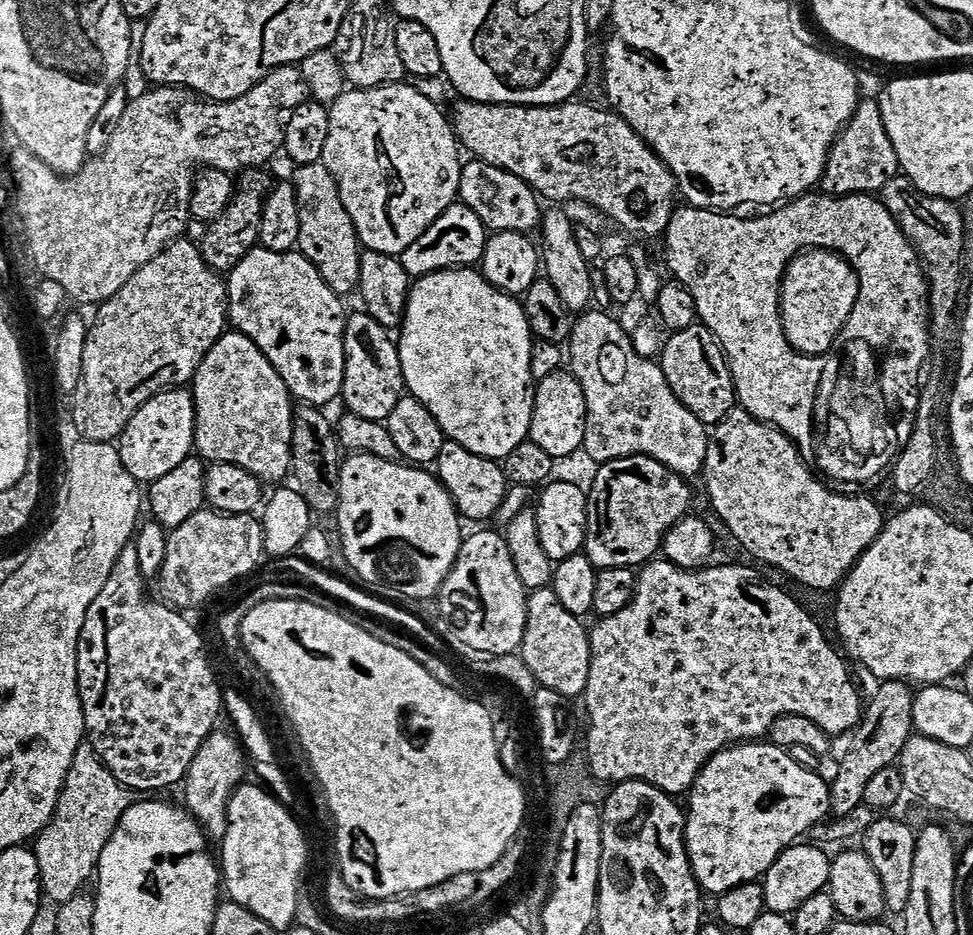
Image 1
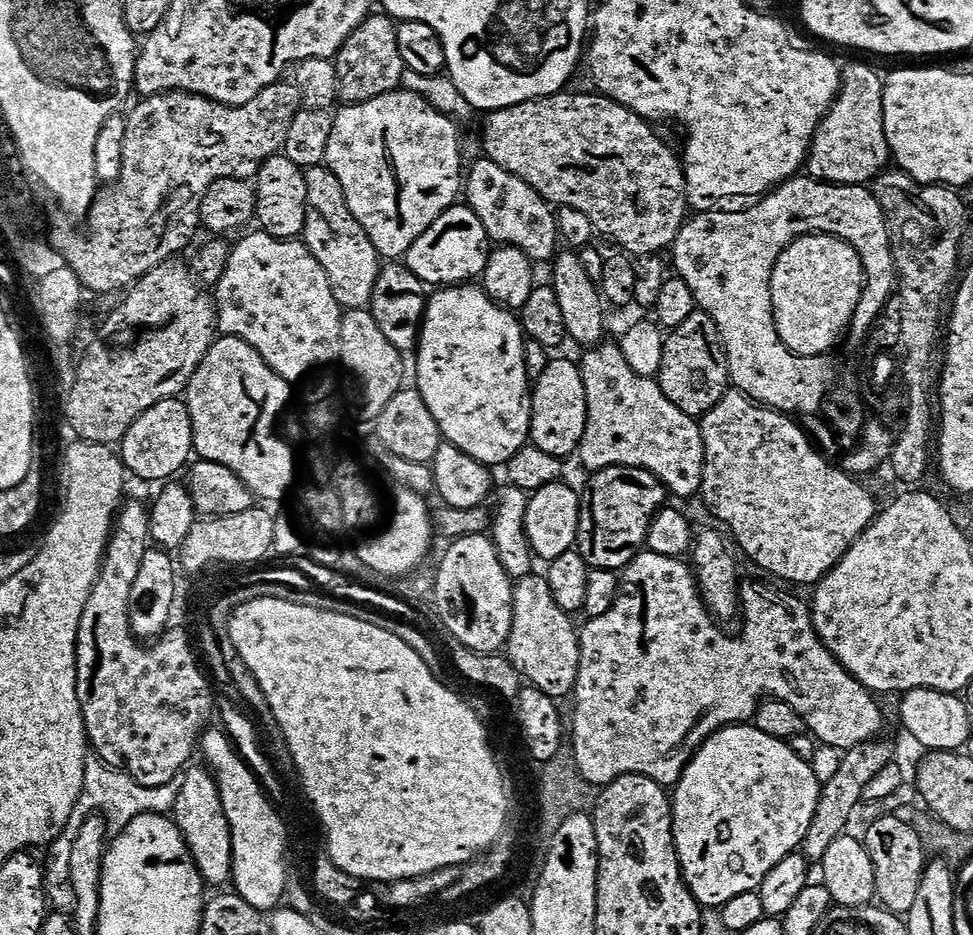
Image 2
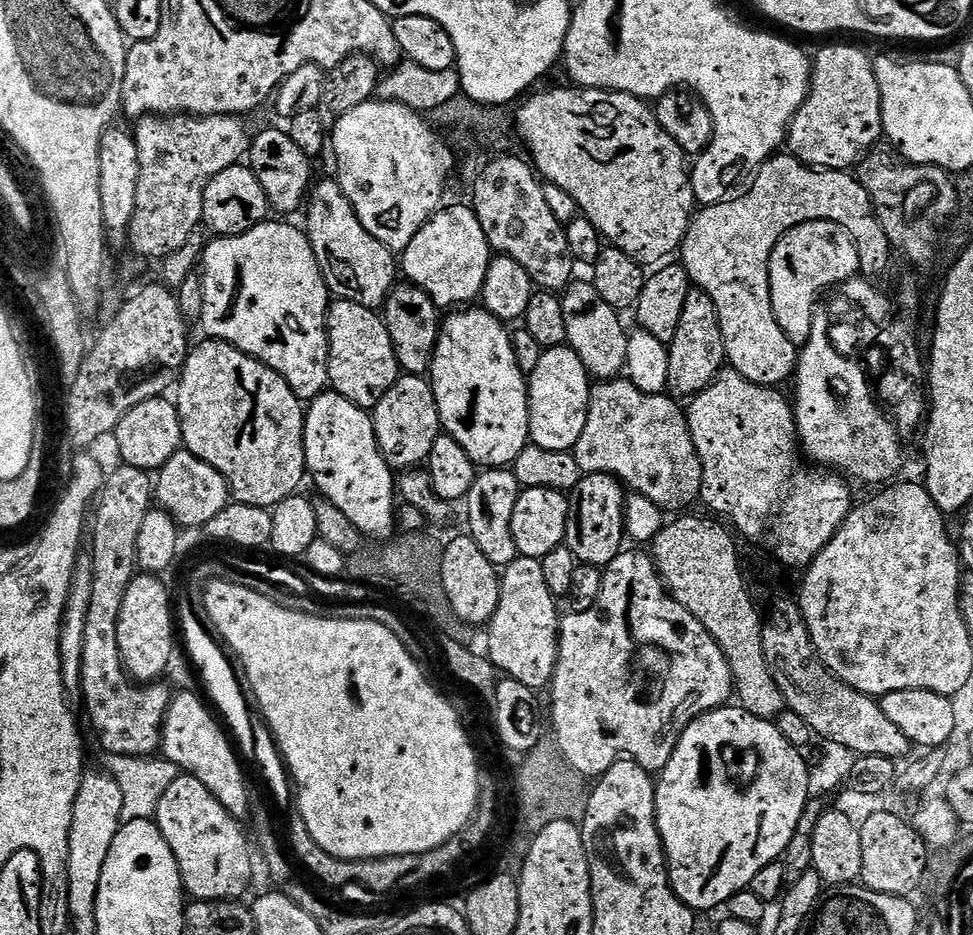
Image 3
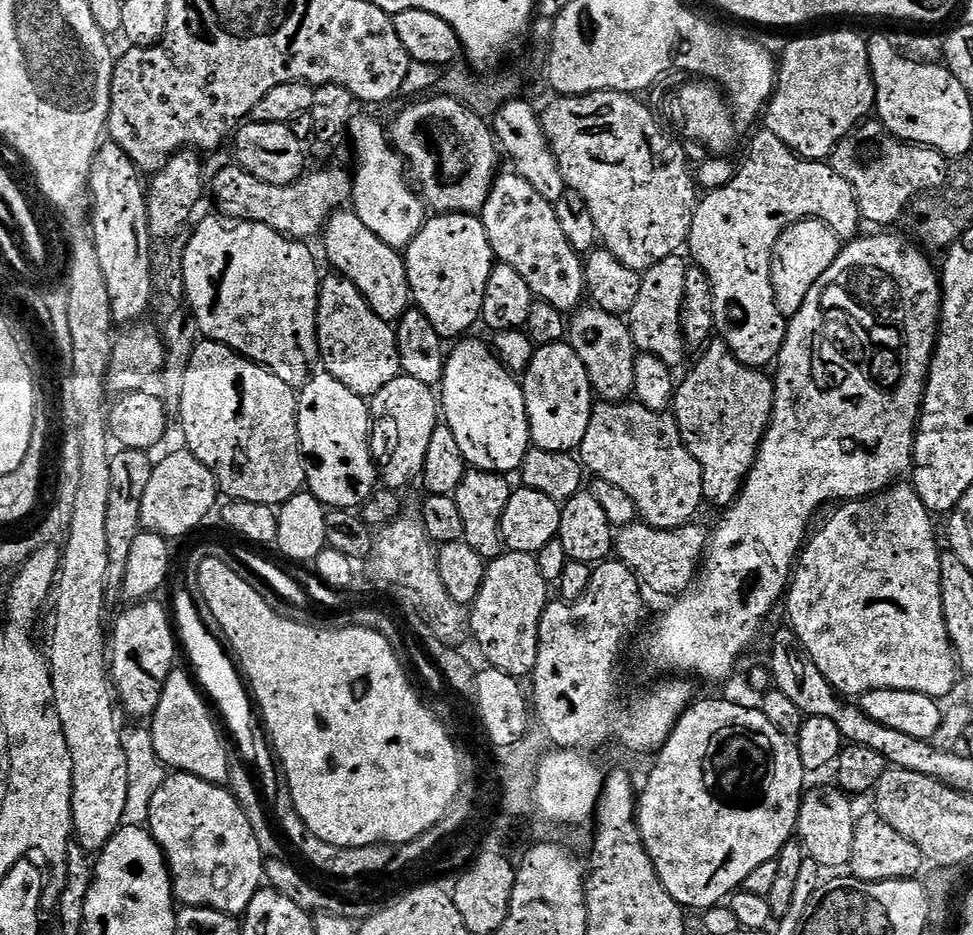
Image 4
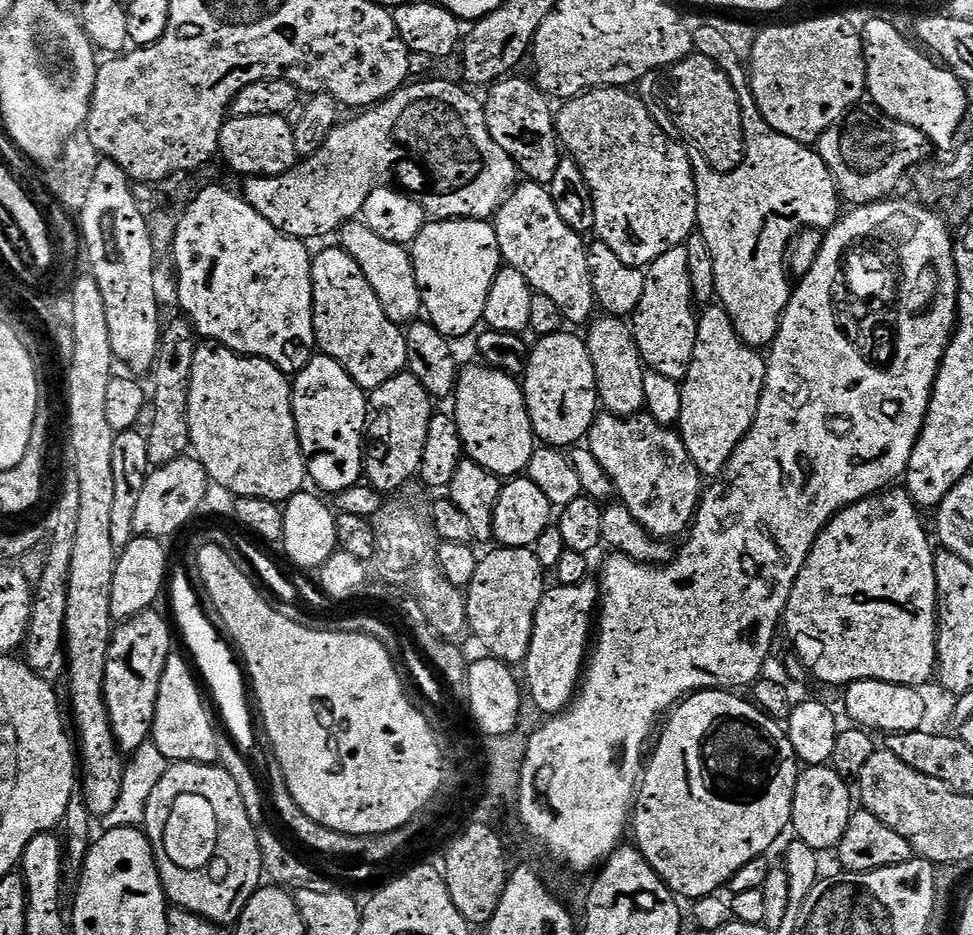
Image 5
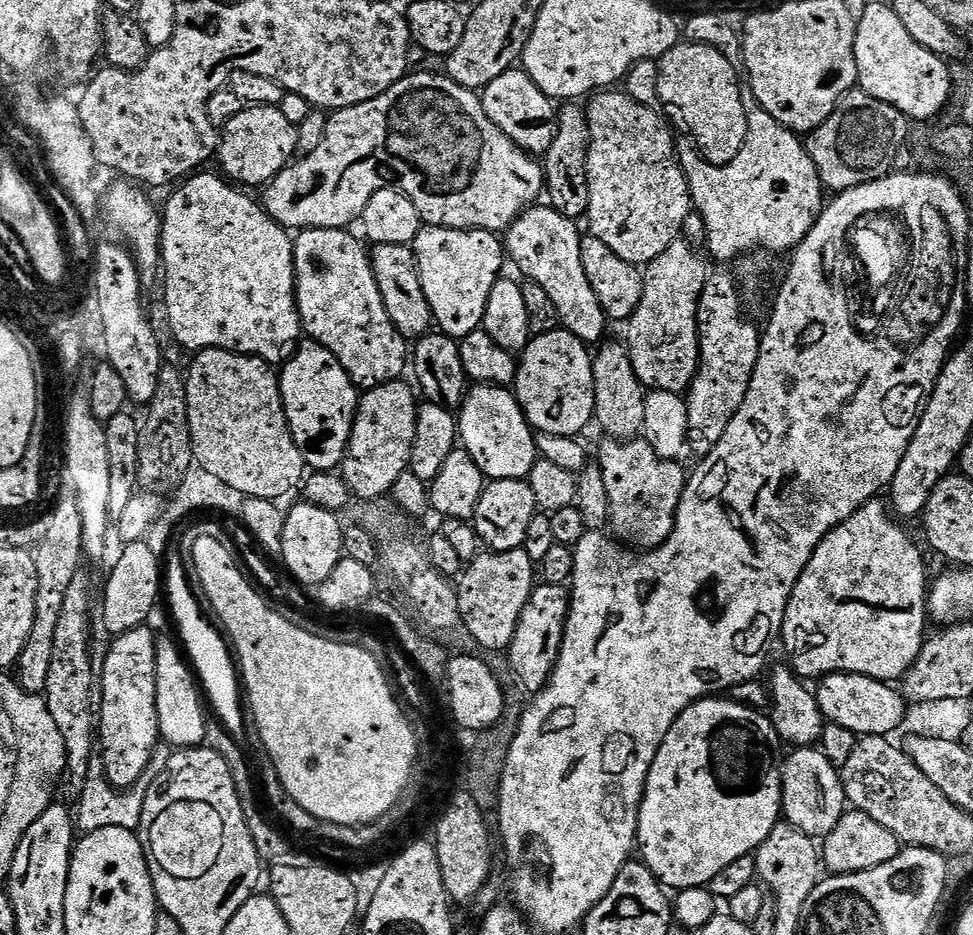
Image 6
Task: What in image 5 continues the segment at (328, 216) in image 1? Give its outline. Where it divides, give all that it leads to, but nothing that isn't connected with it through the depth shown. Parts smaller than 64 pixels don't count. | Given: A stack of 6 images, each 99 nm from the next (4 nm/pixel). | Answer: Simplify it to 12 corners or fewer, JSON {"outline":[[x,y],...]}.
{"outline":[[359,219],[338,233],[390,322],[422,316],[411,251]]}

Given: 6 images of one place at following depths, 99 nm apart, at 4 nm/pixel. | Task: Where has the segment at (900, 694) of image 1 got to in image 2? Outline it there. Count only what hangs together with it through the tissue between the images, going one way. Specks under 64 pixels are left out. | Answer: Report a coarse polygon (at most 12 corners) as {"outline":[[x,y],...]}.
{"outline":[[880,740],[847,749],[823,783],[802,845],[812,862],[849,825],[866,783],[890,763]]}

